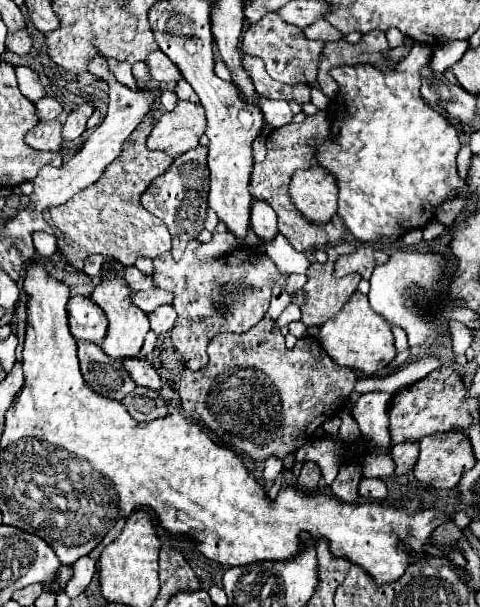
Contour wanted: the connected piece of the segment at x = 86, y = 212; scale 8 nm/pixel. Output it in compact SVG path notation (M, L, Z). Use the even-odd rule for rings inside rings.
M148 114L126 138L120 156L110 166L106 166L96 184L80 190L72 200L68 200L68 204L50 208L50 218L62 234L60 238L70 246L62 248L62 252L76 270L84 268L84 260L90 254L106 254L116 258L124 266L132 266L136 258L156 258L172 248L166 224L146 212L140 204L140 196L150 186L150 182L164 174L172 164L172 158L168 154L150 152L146 148L150 130L152 114Z

